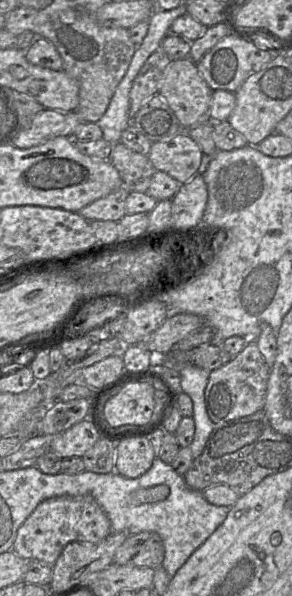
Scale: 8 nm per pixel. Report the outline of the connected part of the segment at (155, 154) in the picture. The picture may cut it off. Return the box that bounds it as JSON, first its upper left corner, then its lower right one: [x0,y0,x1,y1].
[148,130,203,184]

